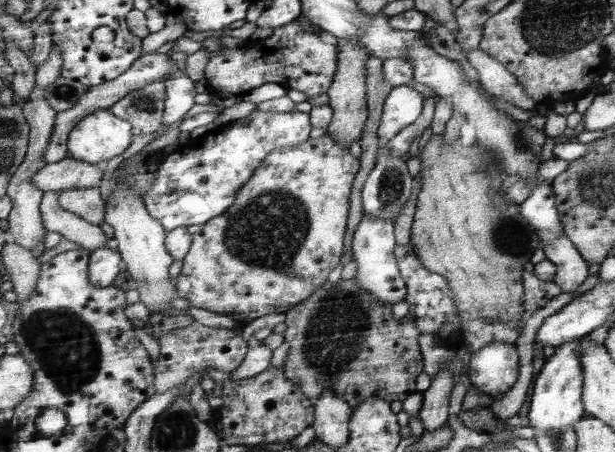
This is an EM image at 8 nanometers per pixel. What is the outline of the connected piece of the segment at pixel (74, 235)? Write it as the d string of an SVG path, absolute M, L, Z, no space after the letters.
M44 191L40 203L40 214L44 229L57 232L67 240L90 252L95 249L115 249L116 241L109 239L99 225L93 225L78 215L63 209L59 203L60 192Z

